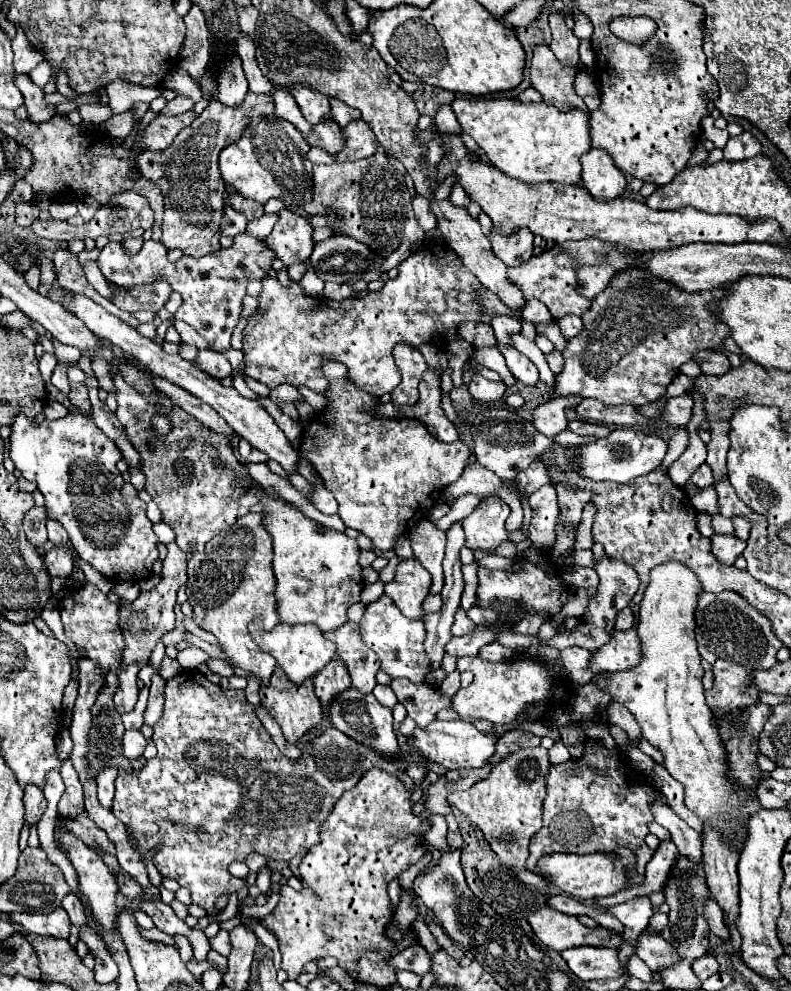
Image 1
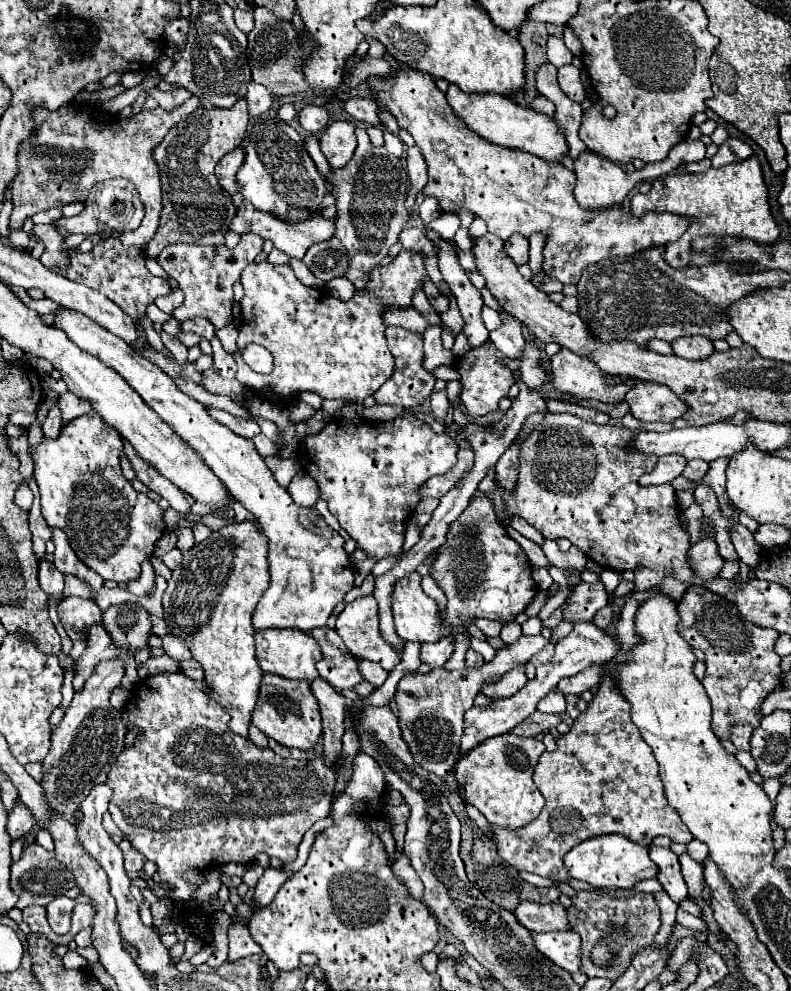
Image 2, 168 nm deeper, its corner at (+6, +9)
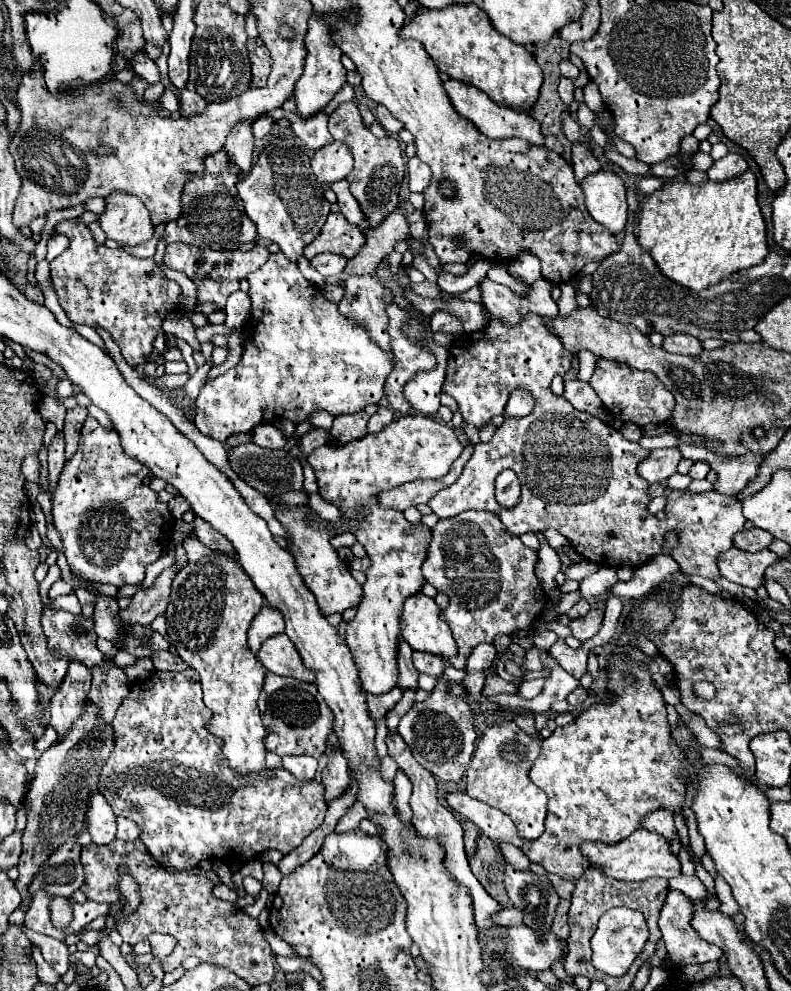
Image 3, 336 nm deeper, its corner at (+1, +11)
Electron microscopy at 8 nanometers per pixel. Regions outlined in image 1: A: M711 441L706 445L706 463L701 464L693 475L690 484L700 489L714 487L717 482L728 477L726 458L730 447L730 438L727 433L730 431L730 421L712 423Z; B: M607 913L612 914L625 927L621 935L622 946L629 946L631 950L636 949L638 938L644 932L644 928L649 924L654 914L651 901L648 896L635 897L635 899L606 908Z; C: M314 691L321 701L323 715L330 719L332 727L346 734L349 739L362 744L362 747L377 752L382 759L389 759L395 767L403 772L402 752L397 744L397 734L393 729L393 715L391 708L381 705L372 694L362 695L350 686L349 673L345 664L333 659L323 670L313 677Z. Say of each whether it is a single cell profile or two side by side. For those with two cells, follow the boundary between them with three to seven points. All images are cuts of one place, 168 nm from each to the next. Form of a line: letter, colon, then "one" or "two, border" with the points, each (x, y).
A: two, border (707, 462), (712, 473), (711, 486)
B: one
C: two, border (351, 687), (343, 691), (332, 702), (329, 709), (330, 718)

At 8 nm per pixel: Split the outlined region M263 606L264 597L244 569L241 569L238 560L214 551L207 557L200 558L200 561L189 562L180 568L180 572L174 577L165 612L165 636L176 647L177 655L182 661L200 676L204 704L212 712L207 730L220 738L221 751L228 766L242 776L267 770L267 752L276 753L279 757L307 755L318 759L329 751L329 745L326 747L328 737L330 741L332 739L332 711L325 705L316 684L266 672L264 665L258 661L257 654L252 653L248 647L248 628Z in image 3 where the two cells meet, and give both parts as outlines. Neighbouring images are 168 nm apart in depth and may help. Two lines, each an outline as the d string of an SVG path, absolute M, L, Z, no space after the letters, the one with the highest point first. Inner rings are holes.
M211 552L207 557L195 563L187 563L174 577L171 596L165 612L166 634L170 643L176 647L177 655L189 668L195 669L200 676L203 700L212 712L207 723L209 733L222 741L221 751L228 761L228 766L242 776L261 773L267 770L265 738L267 731L260 718L257 701L262 691L266 668L248 647L247 633L254 616L265 606L264 597L252 584L252 580L241 569L238 560L227 557L224 553Z
M266 672L257 705L267 731L264 741L267 752L276 753L279 757L307 755L318 759L329 751L326 741L328 737L330 741L332 739L333 715L315 683Z

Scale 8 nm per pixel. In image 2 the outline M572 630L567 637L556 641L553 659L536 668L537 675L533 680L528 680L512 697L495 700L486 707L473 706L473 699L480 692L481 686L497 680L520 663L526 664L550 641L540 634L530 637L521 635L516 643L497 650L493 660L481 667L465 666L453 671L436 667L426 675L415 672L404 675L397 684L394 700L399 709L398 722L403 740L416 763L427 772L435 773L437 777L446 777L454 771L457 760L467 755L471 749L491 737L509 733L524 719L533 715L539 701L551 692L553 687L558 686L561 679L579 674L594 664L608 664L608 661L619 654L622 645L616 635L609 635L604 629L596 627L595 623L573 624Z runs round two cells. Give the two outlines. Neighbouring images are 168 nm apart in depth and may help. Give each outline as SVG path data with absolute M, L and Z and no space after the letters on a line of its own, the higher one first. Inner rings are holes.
M577 623L573 624L573 631L555 643L555 654L549 663L539 665L536 669L537 675L533 680L528 680L521 690L517 691L512 697L495 700L489 706L472 706L464 714L464 730L460 740L458 760L467 755L471 749L477 745L509 733L515 726L522 723L524 719L530 717L537 710L538 703L551 692L553 687L558 686L559 681L566 677L579 674L586 670L586 667L594 664L608 664L608 661L614 659L619 654L621 643L616 635L609 635L604 629L596 627L595 623Z
M521 635L516 643L508 648L497 650L490 663L481 667L455 669L449 671L444 667L436 667L430 673L407 674L397 684L394 700L399 712L399 727L403 740L408 745L413 759L427 772L435 773L437 777L446 777L454 771L457 764L460 740L464 730L464 714L473 706L473 699L487 682L500 678L520 663L526 664L531 657L539 653L547 643L543 635Z

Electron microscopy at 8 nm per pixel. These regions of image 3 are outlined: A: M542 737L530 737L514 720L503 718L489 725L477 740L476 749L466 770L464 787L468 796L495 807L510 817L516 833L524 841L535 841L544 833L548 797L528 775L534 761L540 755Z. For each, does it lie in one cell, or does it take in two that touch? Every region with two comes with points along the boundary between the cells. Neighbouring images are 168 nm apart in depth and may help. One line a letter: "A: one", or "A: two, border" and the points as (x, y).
A: one

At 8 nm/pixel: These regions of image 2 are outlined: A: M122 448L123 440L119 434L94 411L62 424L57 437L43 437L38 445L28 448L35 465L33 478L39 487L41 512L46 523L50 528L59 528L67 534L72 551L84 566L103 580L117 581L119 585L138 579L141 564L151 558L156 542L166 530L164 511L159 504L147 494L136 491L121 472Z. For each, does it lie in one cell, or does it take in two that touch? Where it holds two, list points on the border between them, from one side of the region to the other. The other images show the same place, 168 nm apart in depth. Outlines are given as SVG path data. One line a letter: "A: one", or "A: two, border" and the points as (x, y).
A: one

